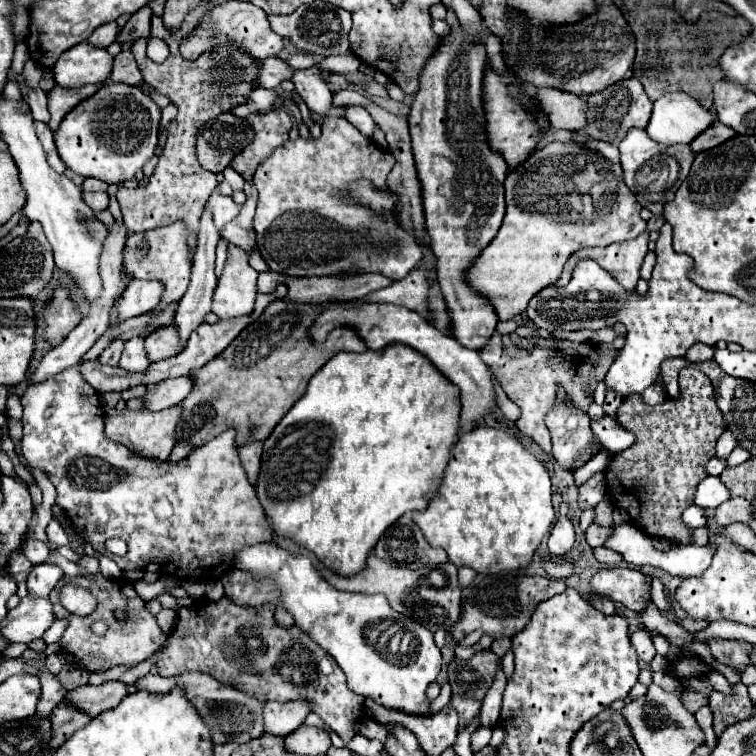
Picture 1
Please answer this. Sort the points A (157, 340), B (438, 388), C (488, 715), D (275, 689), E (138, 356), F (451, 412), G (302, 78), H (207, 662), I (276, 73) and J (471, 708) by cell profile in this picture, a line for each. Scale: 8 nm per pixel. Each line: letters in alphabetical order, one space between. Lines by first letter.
A
B F
C
D H
E
G
I
J

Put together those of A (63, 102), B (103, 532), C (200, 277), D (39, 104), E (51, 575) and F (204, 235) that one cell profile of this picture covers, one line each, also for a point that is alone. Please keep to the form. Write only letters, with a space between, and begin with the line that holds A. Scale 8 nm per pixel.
A
B
C F
D
E

